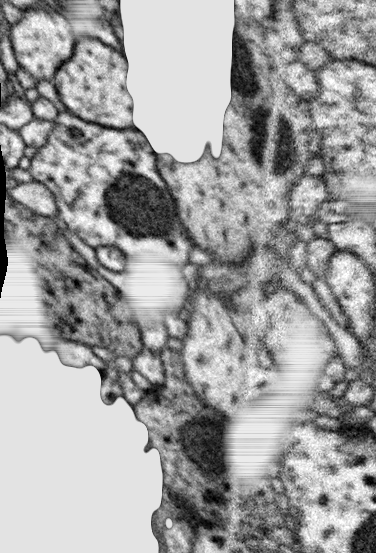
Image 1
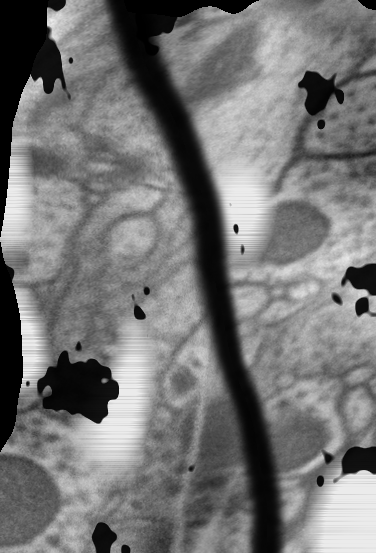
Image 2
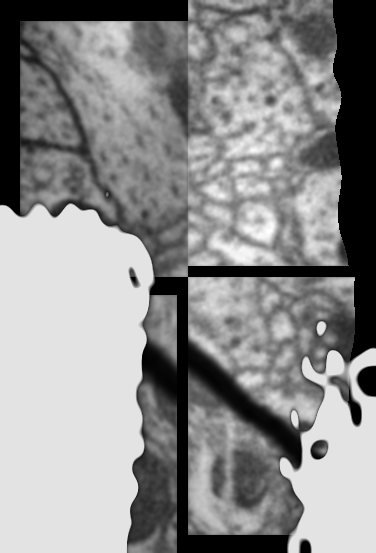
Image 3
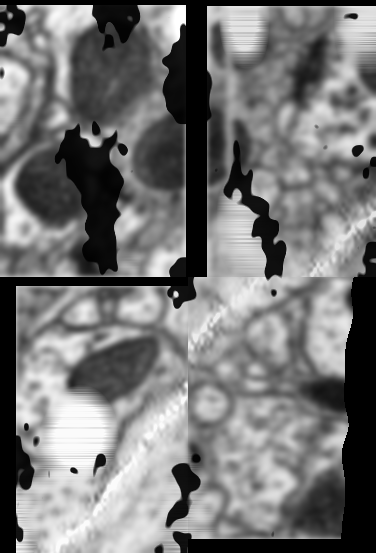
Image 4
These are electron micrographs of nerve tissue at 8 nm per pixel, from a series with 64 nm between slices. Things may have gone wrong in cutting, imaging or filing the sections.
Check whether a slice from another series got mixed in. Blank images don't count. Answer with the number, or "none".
none

